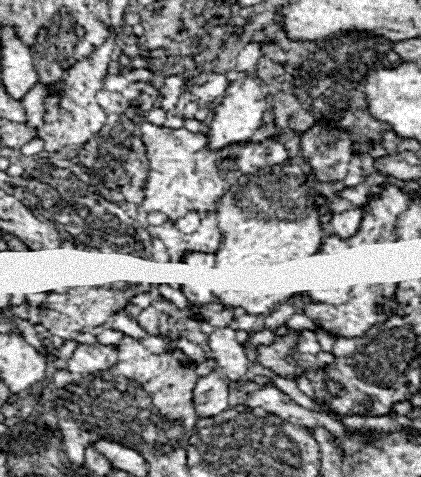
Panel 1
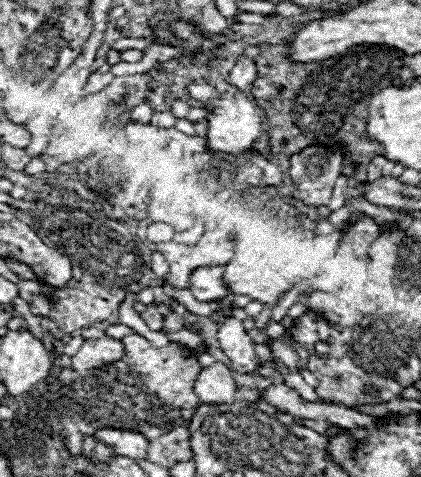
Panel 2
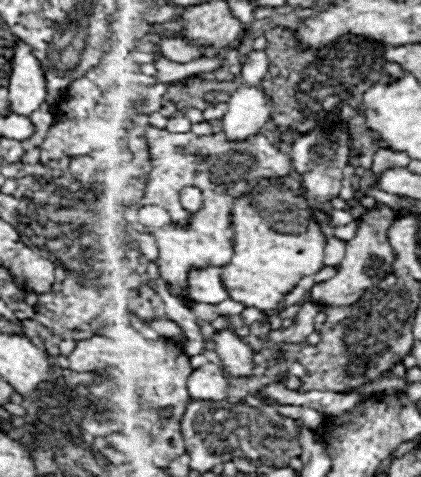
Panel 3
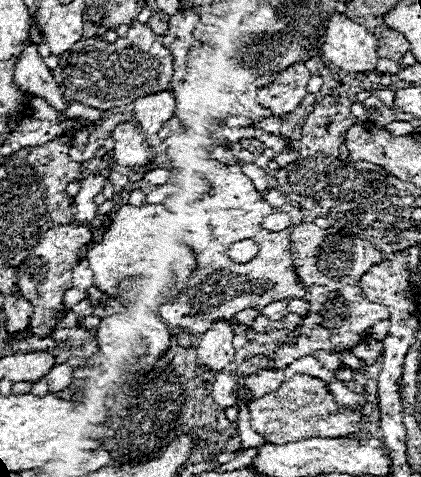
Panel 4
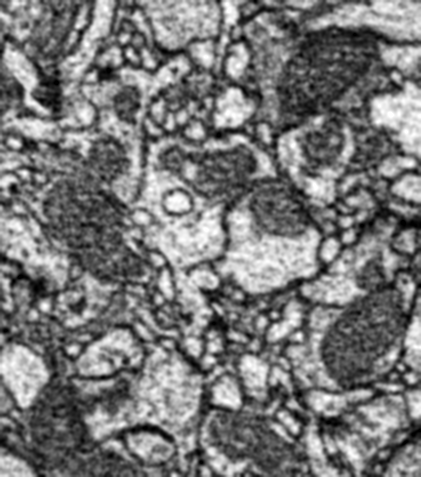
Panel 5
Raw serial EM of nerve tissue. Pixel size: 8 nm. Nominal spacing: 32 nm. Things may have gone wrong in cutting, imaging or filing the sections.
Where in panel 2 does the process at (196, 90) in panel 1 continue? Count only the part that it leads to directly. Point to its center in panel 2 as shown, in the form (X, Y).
(205, 92)

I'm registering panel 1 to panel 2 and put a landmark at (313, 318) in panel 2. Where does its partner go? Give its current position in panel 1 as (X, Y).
(312, 329)

